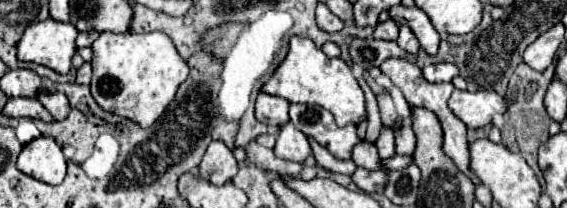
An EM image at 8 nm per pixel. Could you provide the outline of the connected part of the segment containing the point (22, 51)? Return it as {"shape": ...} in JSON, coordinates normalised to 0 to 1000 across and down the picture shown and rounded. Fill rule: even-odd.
{"shape":[[[93,87],[55,115],[30,202],[30,279],[37,298],[62,298],[104,356],[118,356],[136,240],[136,163],[139,154],[129,115],[101,106]]]}

